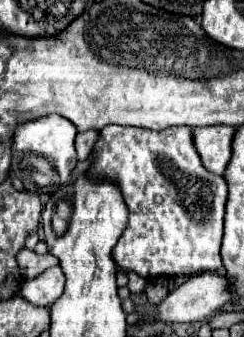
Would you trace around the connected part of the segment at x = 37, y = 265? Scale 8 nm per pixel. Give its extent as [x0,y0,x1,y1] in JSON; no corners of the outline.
[16,248,58,280]

